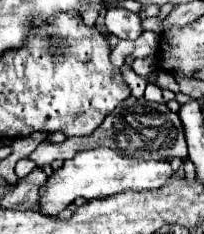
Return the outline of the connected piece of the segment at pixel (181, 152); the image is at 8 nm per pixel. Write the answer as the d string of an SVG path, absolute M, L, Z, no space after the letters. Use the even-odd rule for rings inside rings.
M127 98L103 120L103 124L93 134L67 138L61 144L41 142L27 158L33 160L37 166L45 166L45 164L51 164L53 160L69 160L77 152L93 150L99 146L111 148L117 154L123 154L127 158L133 156L133 158L141 158L141 160L159 160L161 156L165 156L169 160L171 158L187 160L187 142L185 142L183 126L181 126L181 120L177 118L177 114L167 110L165 104L155 104L145 98Z

